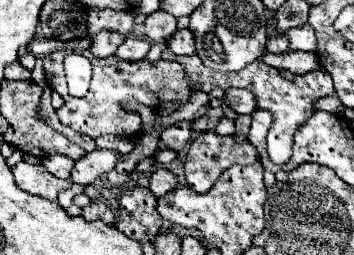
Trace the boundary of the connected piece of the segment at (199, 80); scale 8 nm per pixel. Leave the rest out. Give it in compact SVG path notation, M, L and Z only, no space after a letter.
M192 54L192 56L182 56L182 66L184 66L185 78L192 90L210 92L212 88L222 88L222 90L248 88L250 92L256 94L258 108L272 112L272 116L274 116L274 124L268 132L268 156L278 166L282 166L290 160L292 148L294 148L296 128L300 128L300 124L304 124L316 112L316 108L314 108L316 100L336 94L332 76L324 68L318 68L318 70L304 74L304 76L296 76L294 80L286 80L280 76L280 72L276 68L264 64L262 60L248 64L240 72L216 72L216 70L206 68L200 62L200 58L196 54Z

